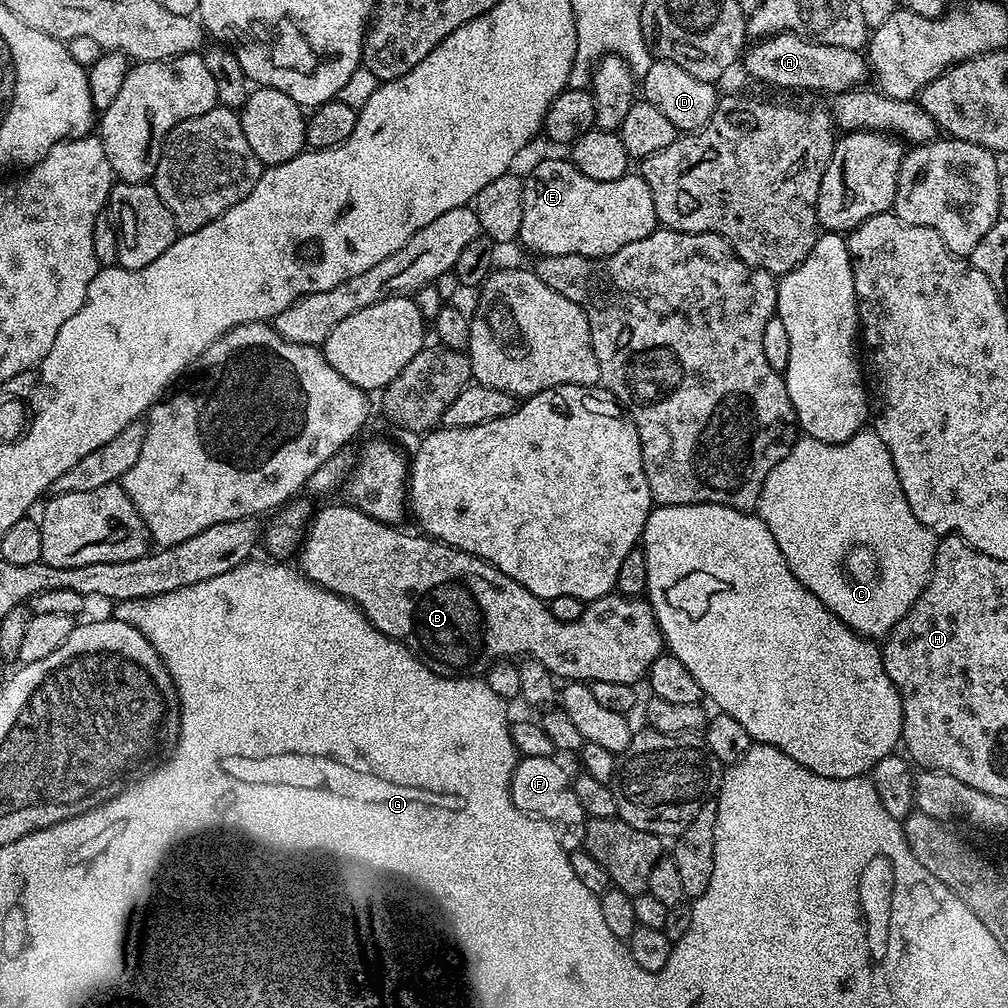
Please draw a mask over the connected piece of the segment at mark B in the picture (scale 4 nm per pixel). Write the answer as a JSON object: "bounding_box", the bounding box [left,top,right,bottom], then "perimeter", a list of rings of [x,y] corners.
{"bounding_box":[298,503,665,685],"perimeter":[[[351,503],[348,504],[328,504],[321,512],[319,509],[313,515],[308,525],[308,531],[304,534],[304,542],[298,549],[299,571],[307,580],[313,580],[318,586],[322,586],[326,590],[338,594],[343,600],[349,600],[351,604],[355,604],[359,612],[363,614],[364,619],[370,621],[382,634],[386,634],[397,644],[409,648],[418,657],[421,665],[429,668],[435,676],[480,678],[483,677],[495,660],[528,657],[538,659],[543,666],[546,666],[548,671],[552,672],[554,677],[565,676],[563,679],[568,682],[597,680],[598,682],[622,682],[623,684],[635,685],[636,680],[643,681],[647,677],[651,670],[651,664],[665,651],[664,635],[660,633],[656,616],[652,613],[652,605],[648,603],[647,599],[635,600],[632,596],[616,596],[617,594],[599,596],[597,600],[591,601],[585,607],[583,614],[574,622],[558,622],[558,618],[554,618],[554,614],[550,614],[545,601],[538,599],[534,594],[530,594],[530,590],[526,590],[521,584],[514,582],[506,574],[502,574],[493,564],[488,564],[485,560],[480,560],[476,556],[466,554],[457,548],[451,548],[449,544],[441,544],[440,541],[433,540],[427,534],[417,534],[415,531],[413,531],[414,533],[403,532],[403,527],[378,522],[367,516],[362,509],[353,506]]]}

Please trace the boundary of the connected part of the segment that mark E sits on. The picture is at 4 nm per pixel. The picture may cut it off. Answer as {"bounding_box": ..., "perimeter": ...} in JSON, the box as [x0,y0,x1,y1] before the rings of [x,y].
{"bounding_box":[519,159,658,256],"perimeter":[[[571,159],[540,160],[528,176],[523,177],[521,190],[522,226],[519,243],[524,243],[530,251],[540,256],[561,256],[578,254],[579,256],[609,256],[638,238],[646,238],[656,231],[658,221],[654,210],[654,198],[650,195],[650,186],[638,174],[627,174],[616,181],[595,181],[582,174]]]}

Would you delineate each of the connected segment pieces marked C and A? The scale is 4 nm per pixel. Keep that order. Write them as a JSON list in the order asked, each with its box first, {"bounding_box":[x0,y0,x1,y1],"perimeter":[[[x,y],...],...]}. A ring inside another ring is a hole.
[{"bounding_box":[758,430,938,637],"perimeter":[[[875,430],[858,431],[841,444],[797,439],[790,454],[770,470],[762,486],[758,515],[774,534],[794,578],[862,637],[887,637],[928,585],[938,537],[914,518],[914,510],[902,494],[892,455]]]},{"bounding_box":[742,31,870,94],"perimeter":[[[795,31],[779,32],[773,36],[765,36],[747,45],[742,56],[742,68],[749,72],[756,80],[764,84],[773,84],[776,88],[793,88],[796,92],[832,92],[839,94],[859,89],[864,79],[869,79],[870,69],[865,53],[855,48],[834,46],[833,44],[819,44],[815,38],[797,34]]]}]

